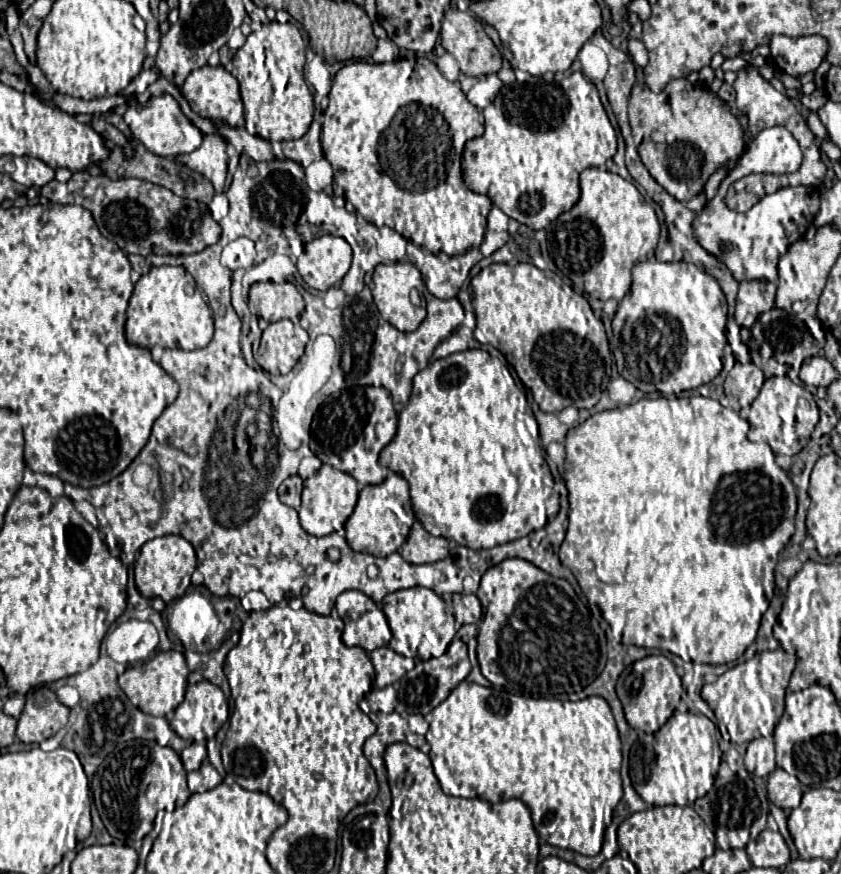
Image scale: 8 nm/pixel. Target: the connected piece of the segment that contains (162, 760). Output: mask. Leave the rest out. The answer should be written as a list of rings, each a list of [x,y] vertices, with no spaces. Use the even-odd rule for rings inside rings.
[[[147,740],[117,744],[115,750],[101,762],[91,780],[93,800],[107,832],[123,842],[143,840],[153,830],[153,820],[159,810],[172,812],[183,806],[191,795],[187,786],[187,772],[179,754],[173,748],[153,744],[151,758],[147,762],[147,748]]]

